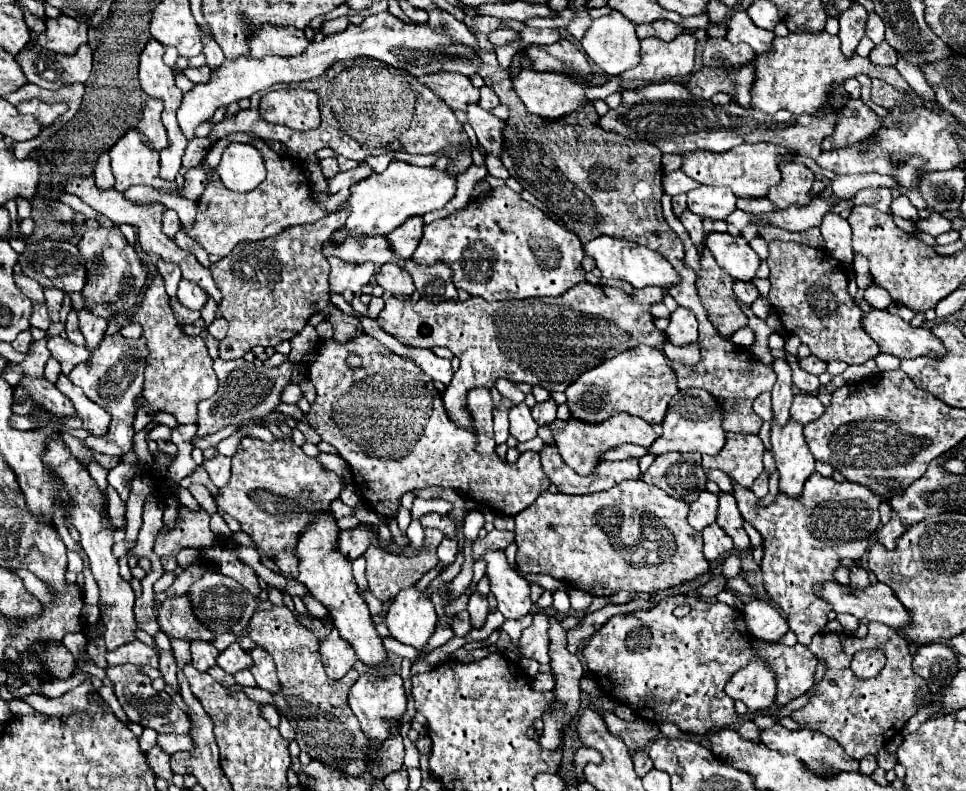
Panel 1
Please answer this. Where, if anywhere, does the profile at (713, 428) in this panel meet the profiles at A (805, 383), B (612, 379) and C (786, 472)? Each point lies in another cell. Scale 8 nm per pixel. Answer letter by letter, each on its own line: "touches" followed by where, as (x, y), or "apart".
A: apart
B: touches (668, 405)
C: apart

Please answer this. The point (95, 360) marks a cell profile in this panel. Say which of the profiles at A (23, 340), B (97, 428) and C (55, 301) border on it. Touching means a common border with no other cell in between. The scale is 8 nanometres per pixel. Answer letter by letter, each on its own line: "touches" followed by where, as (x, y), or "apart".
A: apart
B: touches (87, 396)
C: apart

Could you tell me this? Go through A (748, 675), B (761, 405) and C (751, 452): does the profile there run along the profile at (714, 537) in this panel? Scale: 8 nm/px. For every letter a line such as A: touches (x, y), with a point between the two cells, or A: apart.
A: apart
B: apart
C: apart

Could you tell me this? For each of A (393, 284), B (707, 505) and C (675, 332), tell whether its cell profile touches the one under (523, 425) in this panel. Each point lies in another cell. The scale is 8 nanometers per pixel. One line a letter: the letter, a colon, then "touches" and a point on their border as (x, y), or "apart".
A: apart
B: apart
C: apart

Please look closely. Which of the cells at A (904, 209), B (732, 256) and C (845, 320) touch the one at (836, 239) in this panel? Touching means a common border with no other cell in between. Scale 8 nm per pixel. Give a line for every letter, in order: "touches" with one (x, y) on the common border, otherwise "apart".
A: apart
B: apart
C: touches (835, 257)

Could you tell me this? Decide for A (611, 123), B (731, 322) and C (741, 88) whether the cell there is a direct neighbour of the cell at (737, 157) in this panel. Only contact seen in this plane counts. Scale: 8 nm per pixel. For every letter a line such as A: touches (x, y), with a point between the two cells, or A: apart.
A: touches (736, 146)
B: apart
C: apart

